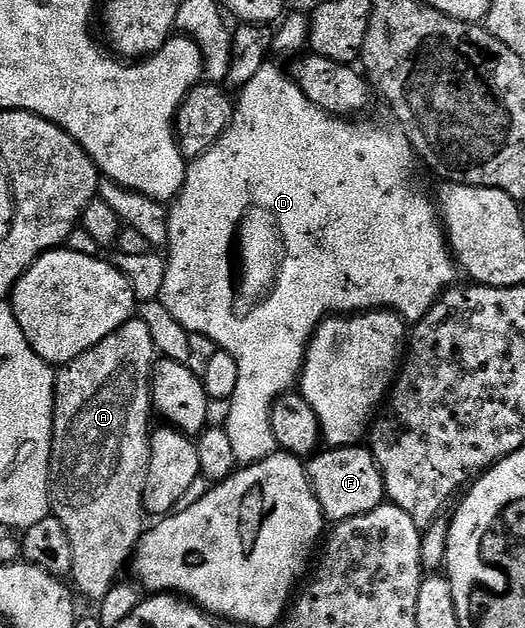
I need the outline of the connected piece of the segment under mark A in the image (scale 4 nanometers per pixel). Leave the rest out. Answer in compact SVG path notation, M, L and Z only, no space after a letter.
M133 318L122 324L109 338L97 342L85 354L73 358L68 364L62 365L55 373L55 417L53 418L53 442L51 443L51 465L49 466L48 494L51 495L51 512L65 526L65 534L69 534L69 546L73 546L73 566L69 577L74 591L79 592L85 599L98 602L109 594L109 590L120 579L119 571L128 567L129 561L134 557L135 548L139 544L139 538L145 531L143 516L143 495L145 494L145 478L149 470L149 454L151 453L151 433L153 423L153 405L151 402L151 374L155 371L157 353L153 344L152 335L140 318Z

